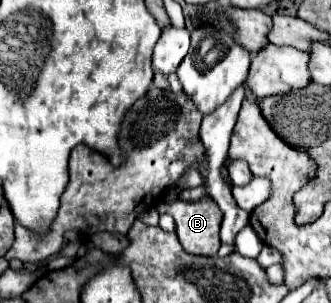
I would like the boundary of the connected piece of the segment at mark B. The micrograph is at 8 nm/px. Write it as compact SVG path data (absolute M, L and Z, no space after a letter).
M208 196L198 202L176 200L172 204L158 204L160 214L170 214L176 222L176 234L188 254L216 256L220 248L218 228L222 212Z

